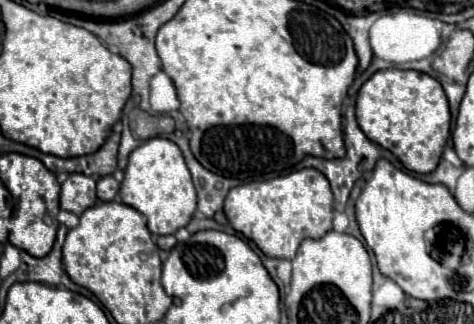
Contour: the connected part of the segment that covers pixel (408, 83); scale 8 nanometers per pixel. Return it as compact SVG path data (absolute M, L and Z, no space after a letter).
M379 70L359 88L355 114L367 138L391 150L407 170L427 174L439 164L449 136L451 114L443 86L433 76L417 70Z

